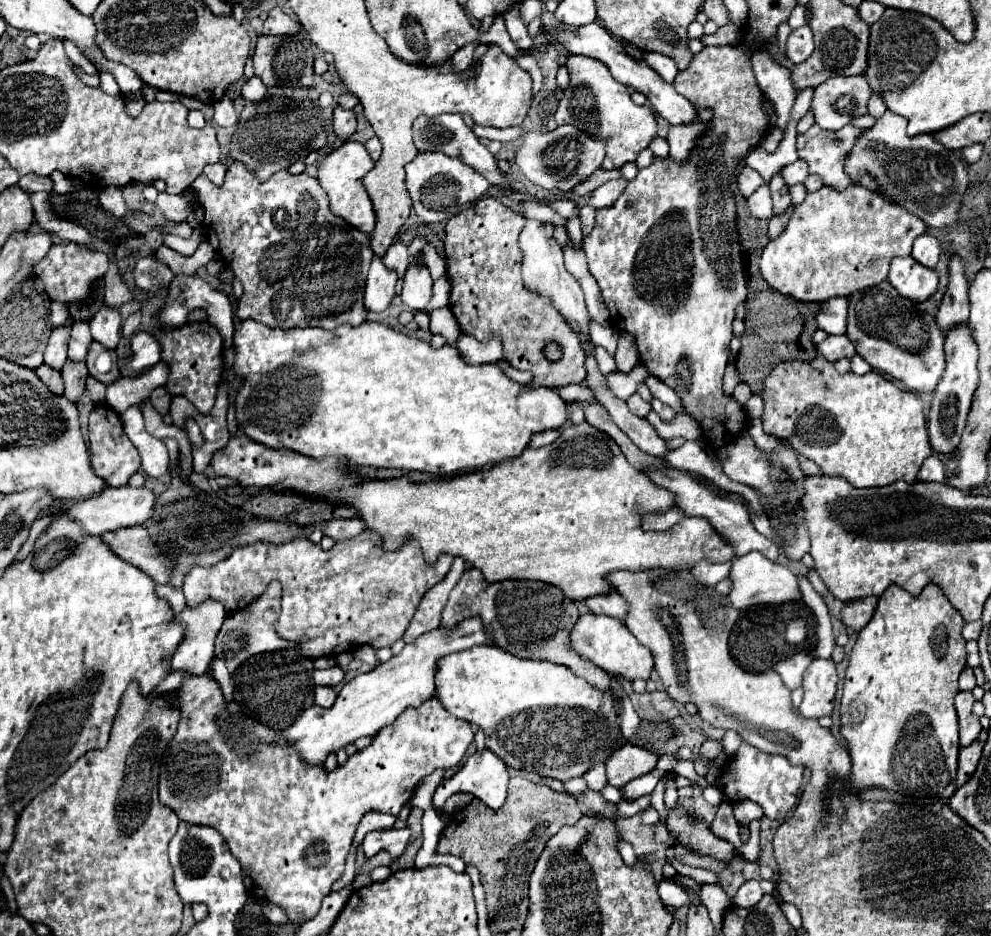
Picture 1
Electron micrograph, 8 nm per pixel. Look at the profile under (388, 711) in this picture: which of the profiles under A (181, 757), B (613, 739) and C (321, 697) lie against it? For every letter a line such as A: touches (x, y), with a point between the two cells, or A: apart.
A: touches (298, 751)
B: touches (450, 654)
C: touches (329, 707)

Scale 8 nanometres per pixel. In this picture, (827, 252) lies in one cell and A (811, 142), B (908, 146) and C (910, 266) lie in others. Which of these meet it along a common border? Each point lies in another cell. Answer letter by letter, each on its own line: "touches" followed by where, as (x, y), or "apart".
A: touches (840, 190)
B: touches (913, 214)
C: touches (908, 256)

